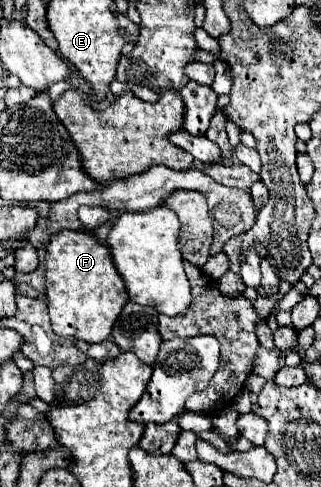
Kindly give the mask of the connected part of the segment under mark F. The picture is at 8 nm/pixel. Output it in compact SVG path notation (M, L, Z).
M62 230L50 238L46 252L46 302L50 306L52 328L58 336L72 336L86 342L102 342L110 336L114 320L120 316L124 304L128 302L128 292L122 276L114 268L110 258L110 246L100 244L92 232L86 230Z

